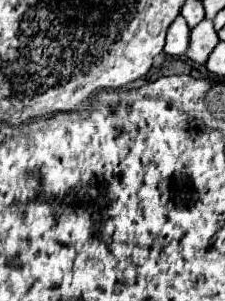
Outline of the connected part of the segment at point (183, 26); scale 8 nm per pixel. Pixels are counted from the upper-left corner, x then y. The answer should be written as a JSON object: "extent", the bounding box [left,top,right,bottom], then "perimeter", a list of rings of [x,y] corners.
{"extent":[165,16,191,56],"perimeter":[[[183,16],[175,18],[175,22],[169,26],[167,30],[167,44],[165,44],[165,52],[167,54],[173,54],[173,56],[181,56],[185,54],[185,50],[189,48],[189,36],[191,36],[191,30],[185,22]]]}

